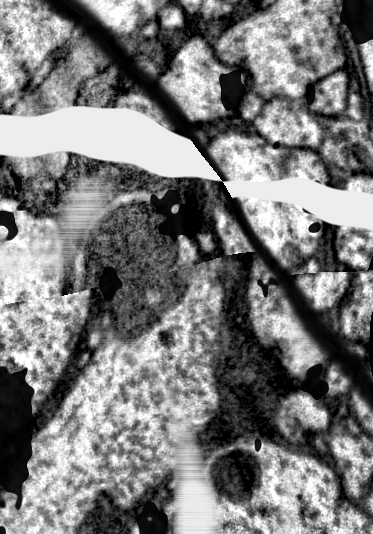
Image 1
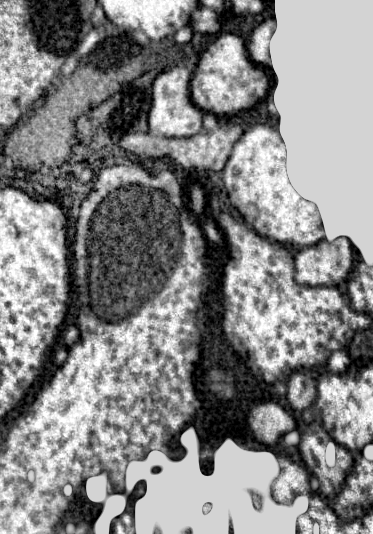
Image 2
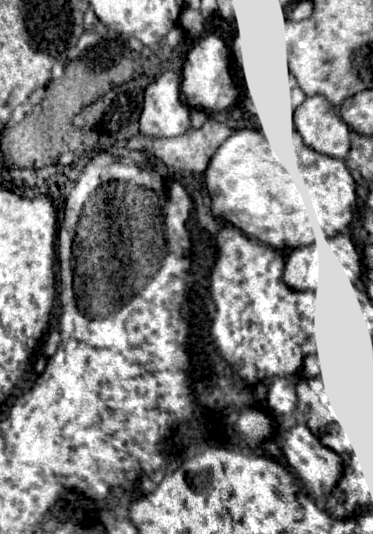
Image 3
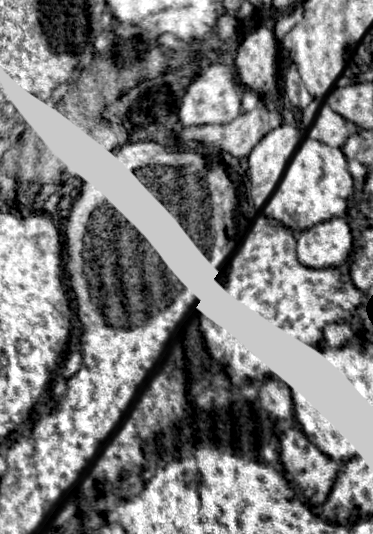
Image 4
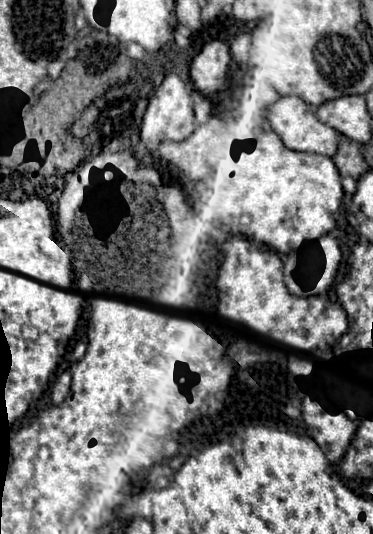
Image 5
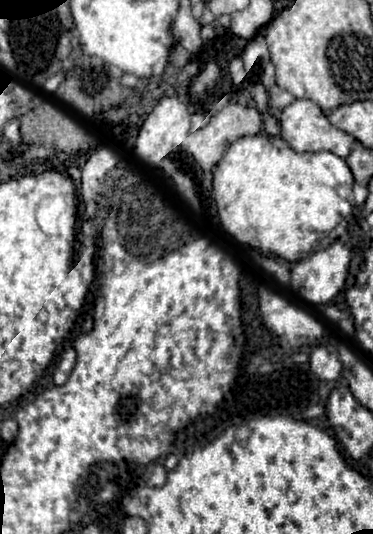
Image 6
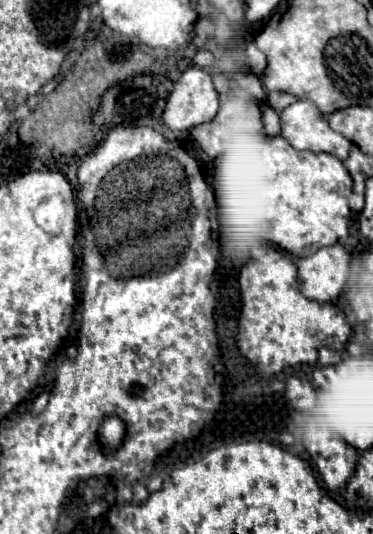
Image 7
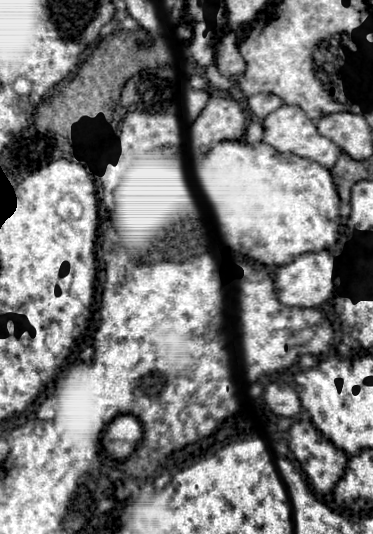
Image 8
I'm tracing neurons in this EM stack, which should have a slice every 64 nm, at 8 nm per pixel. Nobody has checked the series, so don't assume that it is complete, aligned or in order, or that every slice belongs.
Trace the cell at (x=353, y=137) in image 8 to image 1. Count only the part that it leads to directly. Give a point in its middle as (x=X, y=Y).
(x=328, y=97)

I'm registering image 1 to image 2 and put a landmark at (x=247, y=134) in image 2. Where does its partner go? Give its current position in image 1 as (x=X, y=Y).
(x=219, y=139)

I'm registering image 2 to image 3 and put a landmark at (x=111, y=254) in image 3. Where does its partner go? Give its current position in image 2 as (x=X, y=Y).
(x=131, y=250)

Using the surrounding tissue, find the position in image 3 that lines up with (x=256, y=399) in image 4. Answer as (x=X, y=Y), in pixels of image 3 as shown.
(x=264, y=399)

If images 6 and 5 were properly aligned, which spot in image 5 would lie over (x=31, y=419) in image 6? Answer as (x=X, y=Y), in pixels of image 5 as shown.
(x=25, y=445)

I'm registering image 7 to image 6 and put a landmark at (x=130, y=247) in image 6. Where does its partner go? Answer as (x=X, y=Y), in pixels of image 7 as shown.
(x=107, y=276)

